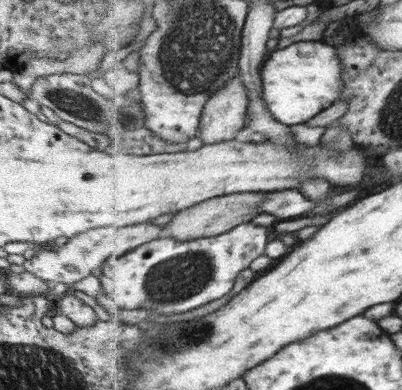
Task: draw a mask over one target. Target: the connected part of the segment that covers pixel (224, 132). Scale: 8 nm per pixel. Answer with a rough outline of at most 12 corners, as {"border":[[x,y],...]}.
{"border":[[241,75],[207,103],[204,144],[235,140],[246,127],[249,89]]}

